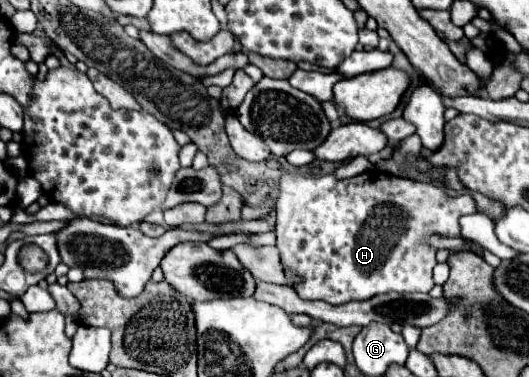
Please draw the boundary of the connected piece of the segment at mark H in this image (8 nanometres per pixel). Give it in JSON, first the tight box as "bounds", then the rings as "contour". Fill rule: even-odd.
{"bounds":[275,170,475,306],"contour":[[[367,170],[359,176],[353,178],[345,178],[345,180],[337,180],[335,176],[327,174],[327,176],[313,176],[313,174],[293,174],[293,172],[283,172],[281,180],[279,180],[279,198],[277,198],[277,226],[275,226],[275,234],[277,234],[277,248],[281,252],[283,264],[291,270],[291,274],[299,274],[303,278],[303,282],[299,286],[295,286],[297,294],[305,300],[325,300],[333,306],[351,302],[351,300],[367,300],[373,298],[375,294],[385,294],[385,292],[429,292],[435,284],[433,284],[433,268],[437,264],[435,260],[435,250],[431,250],[427,246],[427,238],[429,234],[443,234],[449,238],[457,238],[459,236],[459,216],[463,214],[473,214],[475,212],[475,200],[471,198],[471,194],[461,194],[461,196],[449,196],[443,188],[435,186],[435,184],[427,184],[427,182],[415,182],[415,180],[405,180],[405,178],[397,178],[379,170]]]}

